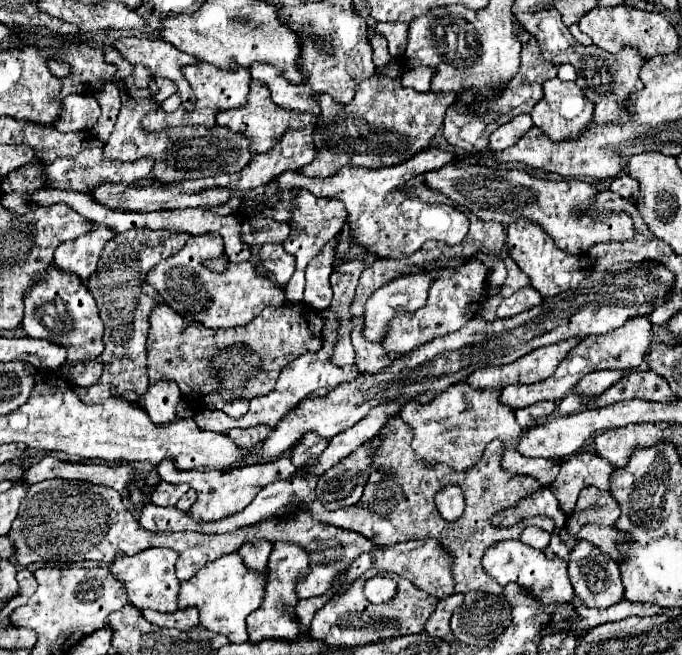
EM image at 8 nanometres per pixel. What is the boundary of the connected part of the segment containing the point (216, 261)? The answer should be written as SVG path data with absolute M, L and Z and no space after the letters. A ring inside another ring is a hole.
M222 252L218 258L210 258L210 260L204 260L204 266L208 268L208 270L212 270L212 272L216 272L216 274L222 274L222 272L226 272L226 268L228 268L228 256L226 256L226 252Z

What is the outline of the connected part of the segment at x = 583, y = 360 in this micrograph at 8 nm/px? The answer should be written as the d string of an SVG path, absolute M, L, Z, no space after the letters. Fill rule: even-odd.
M636 316L636 320L628 320L622 328L616 328L614 332L600 334L600 336L586 336L578 348L570 352L570 356L558 366L556 376L550 376L546 380L540 380L536 384L512 384L506 386L502 392L502 402L512 406L514 410L526 408L530 404L536 404L540 400L562 400L568 396L574 386L590 372L596 370L632 370L638 368L644 358L646 358L646 348L650 348L652 342L652 330L650 330L650 320L646 316Z

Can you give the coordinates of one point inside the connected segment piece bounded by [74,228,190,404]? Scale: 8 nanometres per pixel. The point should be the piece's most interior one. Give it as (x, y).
(125, 299)

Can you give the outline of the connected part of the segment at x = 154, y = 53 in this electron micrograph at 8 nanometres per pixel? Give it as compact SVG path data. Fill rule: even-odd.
M120 36L114 42L114 48L126 56L132 64L144 64L152 70L154 76L170 78L177 86L177 94L182 99L182 105L188 111L195 106L196 97L188 81L180 72L184 64L198 64L198 60L186 52L180 52L172 44L164 40L146 40L136 36Z

